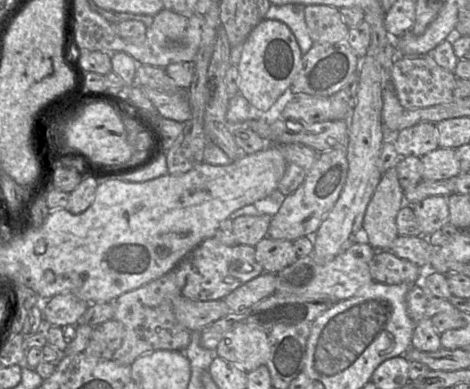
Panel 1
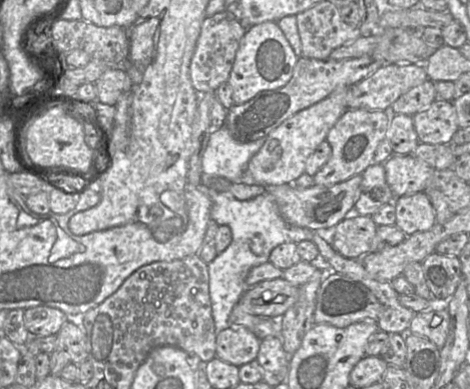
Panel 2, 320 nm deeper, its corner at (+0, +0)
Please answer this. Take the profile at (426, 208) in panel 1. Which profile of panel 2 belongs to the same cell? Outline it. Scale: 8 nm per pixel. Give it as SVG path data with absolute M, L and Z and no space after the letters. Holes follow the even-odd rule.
M425 192L396 197L395 225L407 236L431 229L436 222L435 210Z

